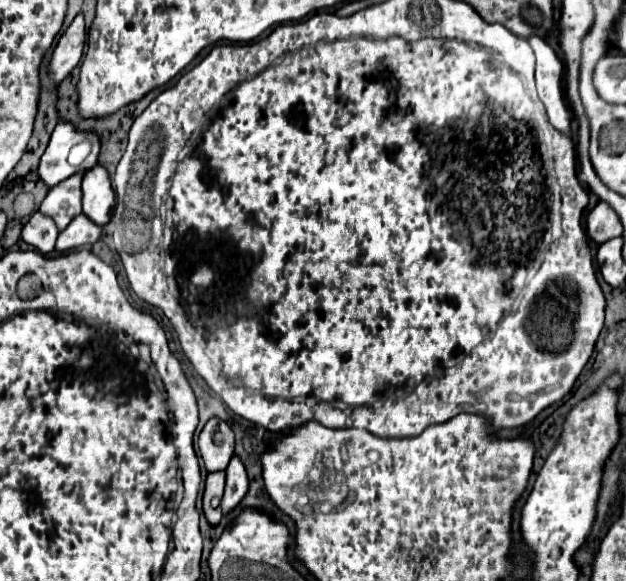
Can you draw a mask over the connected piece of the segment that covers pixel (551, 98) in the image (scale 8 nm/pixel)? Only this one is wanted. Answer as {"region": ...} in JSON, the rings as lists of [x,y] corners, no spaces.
{"region":[[[538,36],[528,38],[528,44],[536,54],[536,86],[538,96],[546,106],[550,124],[558,132],[572,136],[572,114],[570,106],[566,104],[566,94],[562,90],[562,60]]]}

